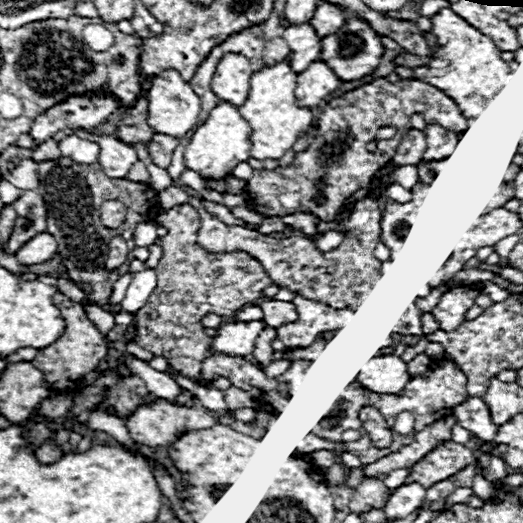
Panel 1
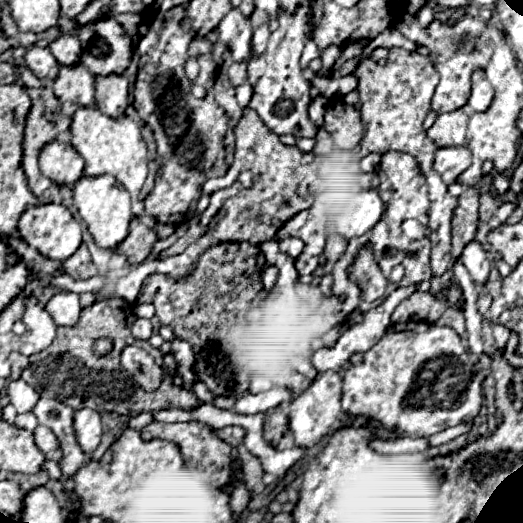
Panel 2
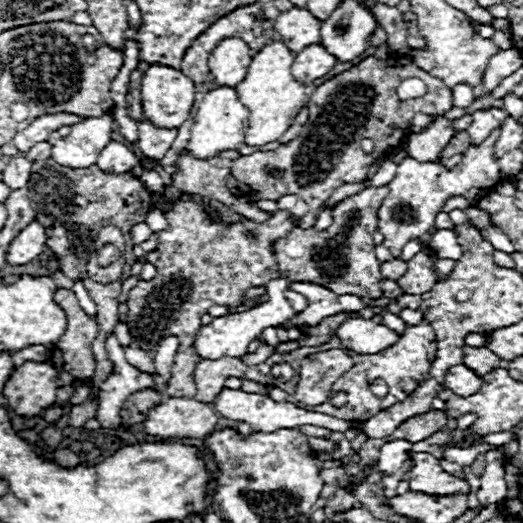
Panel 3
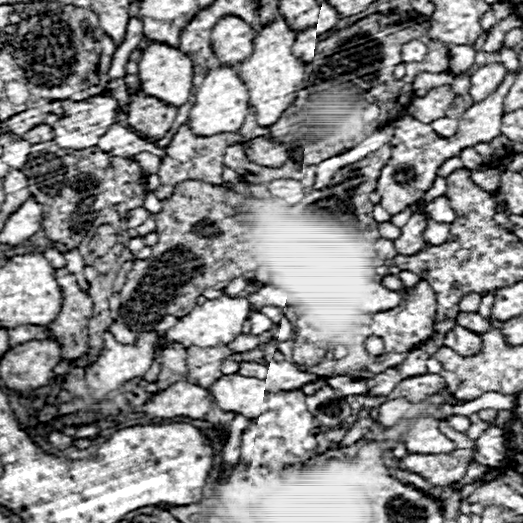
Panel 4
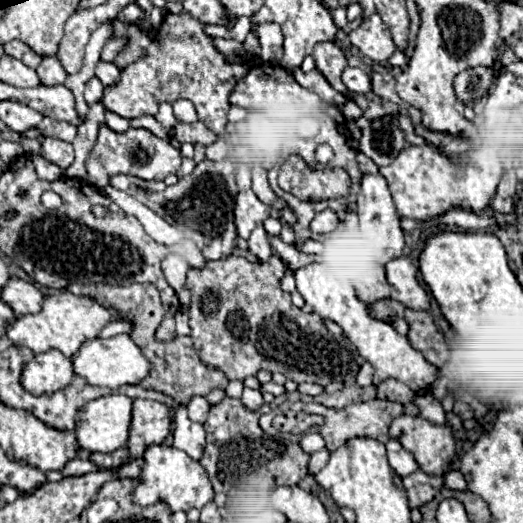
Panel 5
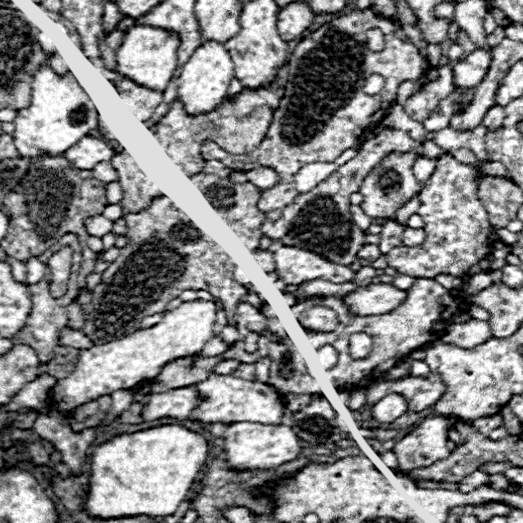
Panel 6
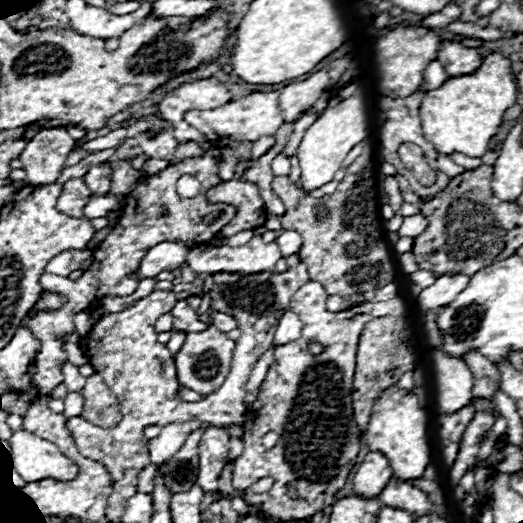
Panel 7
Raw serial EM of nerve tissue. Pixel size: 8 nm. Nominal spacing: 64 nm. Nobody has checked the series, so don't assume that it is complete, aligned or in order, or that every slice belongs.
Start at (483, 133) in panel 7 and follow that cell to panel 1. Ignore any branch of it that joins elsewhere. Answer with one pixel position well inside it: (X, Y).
(5, 315)

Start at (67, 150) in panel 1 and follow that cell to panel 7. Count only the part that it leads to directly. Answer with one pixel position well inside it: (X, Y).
(489, 315)

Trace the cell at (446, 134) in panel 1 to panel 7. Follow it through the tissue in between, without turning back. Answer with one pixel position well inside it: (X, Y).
(212, 454)

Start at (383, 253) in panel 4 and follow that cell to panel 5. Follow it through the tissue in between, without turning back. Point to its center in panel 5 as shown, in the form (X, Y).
(217, 151)

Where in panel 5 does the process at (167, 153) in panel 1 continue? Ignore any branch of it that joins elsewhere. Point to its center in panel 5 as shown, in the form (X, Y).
(150, 424)

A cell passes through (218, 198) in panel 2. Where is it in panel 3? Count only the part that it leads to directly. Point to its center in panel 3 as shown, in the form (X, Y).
(208, 178)

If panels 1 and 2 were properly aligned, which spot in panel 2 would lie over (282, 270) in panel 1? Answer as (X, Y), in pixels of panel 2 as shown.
(248, 233)

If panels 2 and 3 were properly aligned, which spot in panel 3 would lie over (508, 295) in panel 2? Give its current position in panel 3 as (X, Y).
(384, 507)

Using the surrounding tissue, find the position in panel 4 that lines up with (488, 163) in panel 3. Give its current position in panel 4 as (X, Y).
(488, 127)

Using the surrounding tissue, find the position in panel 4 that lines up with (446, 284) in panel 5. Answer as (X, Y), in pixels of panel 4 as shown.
(171, 437)

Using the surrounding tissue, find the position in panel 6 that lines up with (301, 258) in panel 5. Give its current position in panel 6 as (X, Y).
(227, 311)

